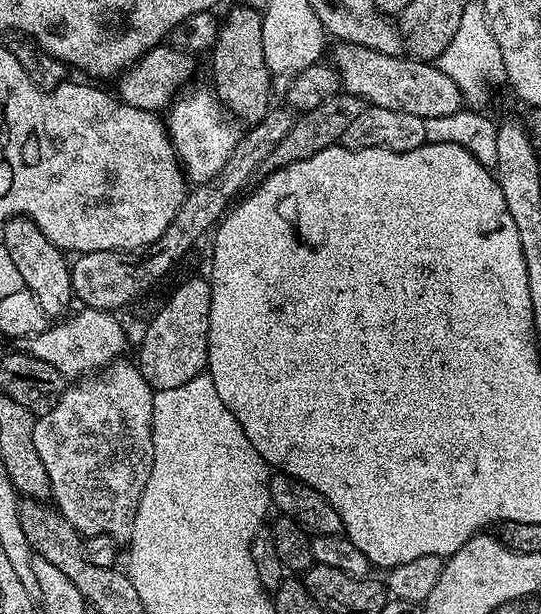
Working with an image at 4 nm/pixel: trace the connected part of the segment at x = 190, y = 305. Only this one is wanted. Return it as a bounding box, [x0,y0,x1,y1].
[135,275,211,391]

